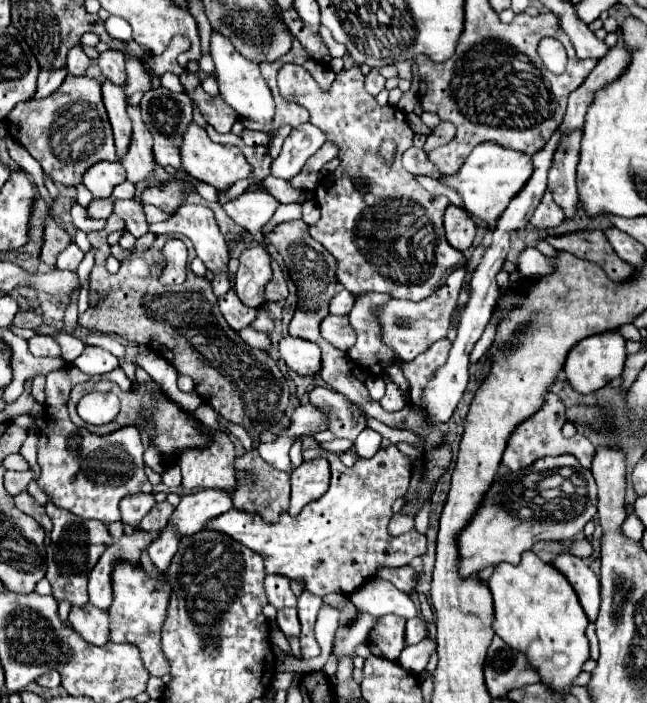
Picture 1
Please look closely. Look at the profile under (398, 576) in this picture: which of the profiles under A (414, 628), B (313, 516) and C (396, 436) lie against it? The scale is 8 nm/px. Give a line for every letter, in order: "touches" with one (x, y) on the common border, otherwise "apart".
A: apart
B: touches (389, 566)
C: apart

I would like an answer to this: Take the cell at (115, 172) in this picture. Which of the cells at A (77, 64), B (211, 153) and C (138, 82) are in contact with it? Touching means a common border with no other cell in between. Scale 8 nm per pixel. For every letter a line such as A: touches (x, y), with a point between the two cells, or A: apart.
A: apart
B: apart
C: apart

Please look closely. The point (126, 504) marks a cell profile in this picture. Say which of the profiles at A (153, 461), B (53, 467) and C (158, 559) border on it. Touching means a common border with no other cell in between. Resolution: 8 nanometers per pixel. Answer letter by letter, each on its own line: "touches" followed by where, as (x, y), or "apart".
A: apart
B: touches (129, 495)
C: apart

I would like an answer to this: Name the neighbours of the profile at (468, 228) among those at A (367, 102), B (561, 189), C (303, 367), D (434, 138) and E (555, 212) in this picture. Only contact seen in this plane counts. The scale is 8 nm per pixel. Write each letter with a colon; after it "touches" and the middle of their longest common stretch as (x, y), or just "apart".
A: touches (445, 232)
B: apart
C: apart
D: apart
E: apart

